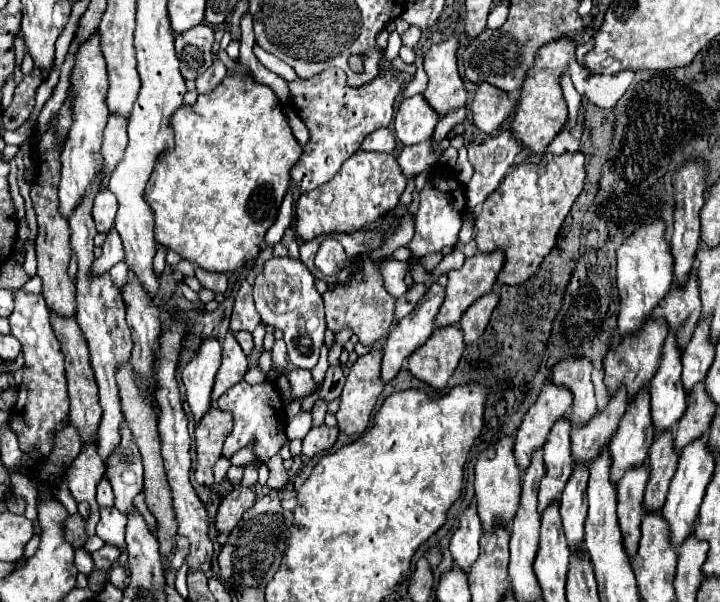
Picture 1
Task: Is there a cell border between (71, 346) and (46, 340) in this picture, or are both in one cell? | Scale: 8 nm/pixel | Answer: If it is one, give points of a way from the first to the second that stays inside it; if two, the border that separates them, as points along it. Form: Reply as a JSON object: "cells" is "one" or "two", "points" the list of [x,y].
{"cells":"two","points":[[52,311],[49,318],[50,325],[58,338],[65,357],[65,376],[70,398],[69,414]]}

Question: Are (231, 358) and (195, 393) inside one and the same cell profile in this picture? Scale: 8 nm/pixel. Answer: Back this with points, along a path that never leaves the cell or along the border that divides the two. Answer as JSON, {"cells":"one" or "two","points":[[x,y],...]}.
{"cells":"two","points":[[213,403],[213,399],[211,398],[212,391],[215,387],[216,375],[218,374],[218,371],[220,370],[220,365],[222,364],[222,343]]}

